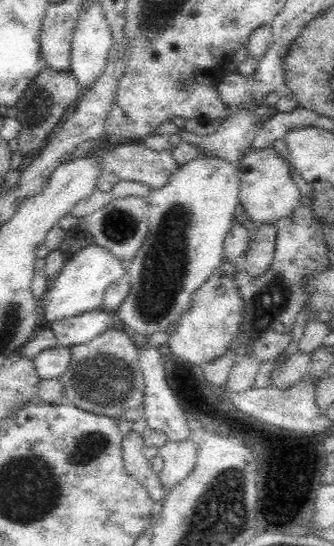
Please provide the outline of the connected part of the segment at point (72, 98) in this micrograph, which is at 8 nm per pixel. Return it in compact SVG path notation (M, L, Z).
M45 67L36 75L16 106L17 120L21 124L21 132L17 136L18 150L23 157L41 152L65 120L71 104L79 102L82 95L83 92L80 91L79 85L70 72Z

